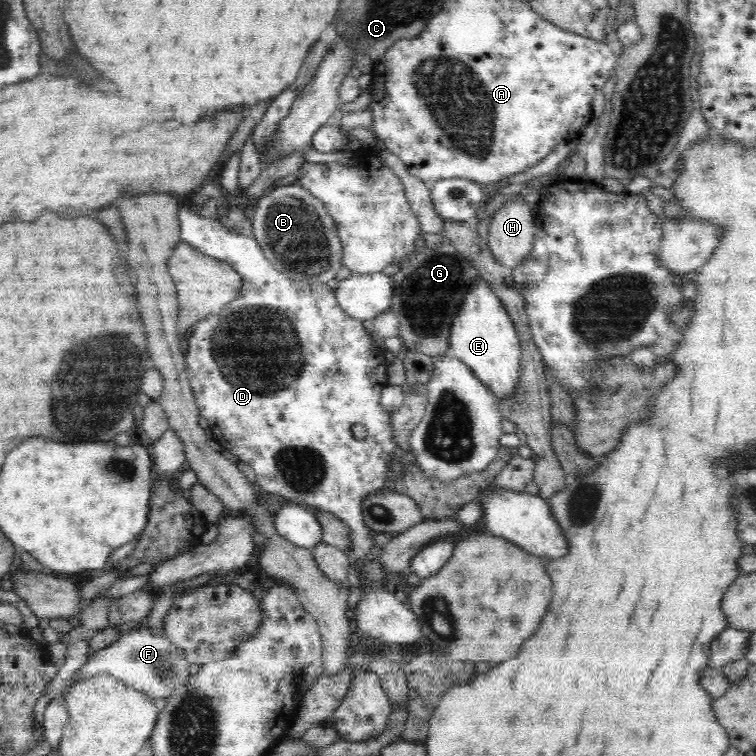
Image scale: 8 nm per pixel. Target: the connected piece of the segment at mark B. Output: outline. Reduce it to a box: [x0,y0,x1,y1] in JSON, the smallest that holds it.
[252,184,344,284]

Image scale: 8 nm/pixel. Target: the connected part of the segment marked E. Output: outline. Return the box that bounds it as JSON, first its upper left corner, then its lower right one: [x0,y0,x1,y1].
[450,277,523,401]

